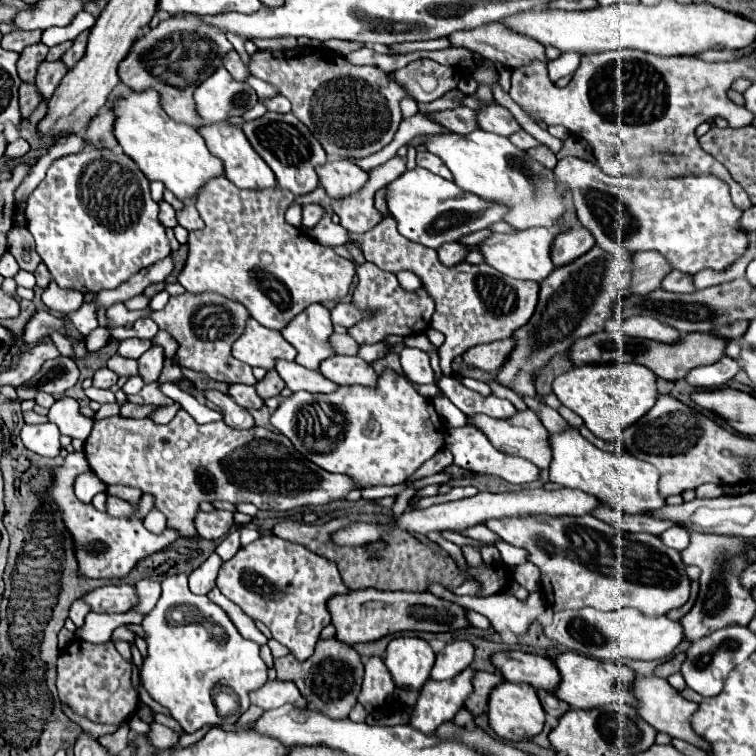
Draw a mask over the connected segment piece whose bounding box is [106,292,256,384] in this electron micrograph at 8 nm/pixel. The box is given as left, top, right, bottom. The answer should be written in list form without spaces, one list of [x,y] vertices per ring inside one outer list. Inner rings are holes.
[[[182,294],[174,296],[168,300],[168,304],[162,310],[152,310],[146,306],[146,310],[140,312],[128,312],[124,304],[114,304],[110,310],[106,310],[106,320],[110,328],[134,324],[140,318],[152,318],[160,330],[170,332],[176,342],[180,344],[178,350],[178,362],[186,368],[192,368],[196,372],[204,372],[214,380],[220,382],[242,382],[242,384],[256,384],[256,378],[252,374],[252,368],[246,366],[244,362],[232,358],[230,346],[234,340],[244,332],[246,320],[248,320],[248,310],[240,302],[232,302],[220,294]]]

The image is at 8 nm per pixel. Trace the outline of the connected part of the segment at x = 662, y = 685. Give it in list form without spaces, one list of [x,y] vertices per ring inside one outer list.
[[[638,676],[636,682],[634,682],[634,694],[636,698],[640,700],[638,704],[638,714],[650,724],[654,726],[658,732],[666,732],[670,734],[672,738],[678,738],[678,740],[684,740],[688,744],[694,744],[702,750],[710,750],[710,744],[700,738],[694,728],[690,726],[690,718],[694,716],[694,712],[698,710],[698,704],[686,700],[678,690],[674,690],[666,680],[662,678],[656,678],[656,676]]]

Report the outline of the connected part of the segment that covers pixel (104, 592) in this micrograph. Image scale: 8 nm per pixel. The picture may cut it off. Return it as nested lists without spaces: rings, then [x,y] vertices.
[[[108,584],[82,594],[82,600],[94,612],[128,612],[136,604],[136,592],[128,584]]]

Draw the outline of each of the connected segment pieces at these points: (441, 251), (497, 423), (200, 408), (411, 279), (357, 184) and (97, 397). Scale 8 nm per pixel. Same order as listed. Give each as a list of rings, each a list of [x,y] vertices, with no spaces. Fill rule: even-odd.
[[[454,242],[454,244],[446,244],[446,246],[440,246],[438,248],[438,256],[440,260],[446,264],[446,266],[454,266],[458,262],[462,262],[468,254],[468,246],[466,244],[460,244],[460,242]]]
[[[526,408],[524,412],[516,414],[510,420],[496,420],[486,414],[472,414],[466,418],[466,424],[474,424],[478,430],[482,430],[482,434],[486,434],[486,438],[490,438],[490,444],[496,450],[510,454],[510,456],[520,456],[524,460],[530,460],[538,468],[550,466],[552,454],[550,454],[550,446],[548,446],[548,430],[544,428],[544,424],[540,422],[538,414],[532,408]]]
[[[164,382],[164,384],[158,384],[160,388],[164,388],[164,394],[170,396],[174,402],[178,402],[198,424],[206,424],[206,422],[216,422],[216,420],[222,420],[222,414],[218,410],[212,410],[208,408],[206,404],[202,404],[200,400],[196,400],[192,394],[188,392],[182,392],[178,386],[170,384],[170,382]]]
[[[400,272],[400,274],[396,274],[396,278],[398,278],[400,286],[402,286],[406,292],[416,292],[416,290],[422,288],[422,282],[416,280],[416,276],[414,276],[412,272]]]
[[[344,158],[328,160],[324,166],[318,166],[318,176],[320,184],[332,200],[356,194],[356,190],[362,190],[366,178],[370,178],[366,170]]]
[[[90,387],[84,390],[84,393],[90,400],[99,402],[100,404],[116,402],[115,394],[110,390]]]

